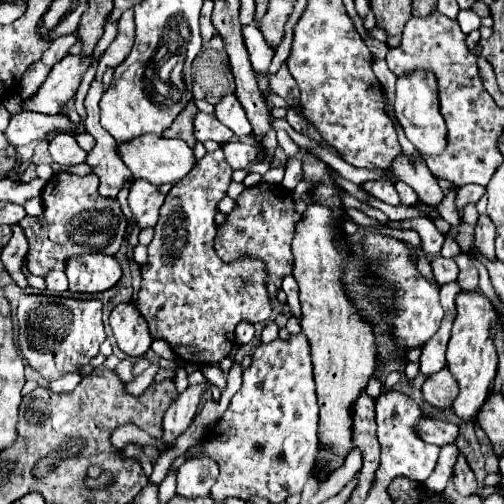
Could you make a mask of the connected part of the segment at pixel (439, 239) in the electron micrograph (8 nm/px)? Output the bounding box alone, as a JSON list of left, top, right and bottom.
[402,217,444,255]

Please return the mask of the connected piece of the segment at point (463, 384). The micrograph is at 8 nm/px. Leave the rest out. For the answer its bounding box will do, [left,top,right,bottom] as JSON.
[446,291,498,421]

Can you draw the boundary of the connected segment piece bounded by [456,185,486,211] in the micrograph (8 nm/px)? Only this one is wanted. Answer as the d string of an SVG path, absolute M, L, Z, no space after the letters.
M468 185L468 187L462 187L462 189L458 191L458 199L456 199L458 211L460 211L466 203L476 203L484 193L486 193L486 189L484 189L482 185Z

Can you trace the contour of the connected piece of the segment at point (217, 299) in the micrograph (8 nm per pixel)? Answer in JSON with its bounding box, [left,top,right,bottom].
[138,149,272,363]

